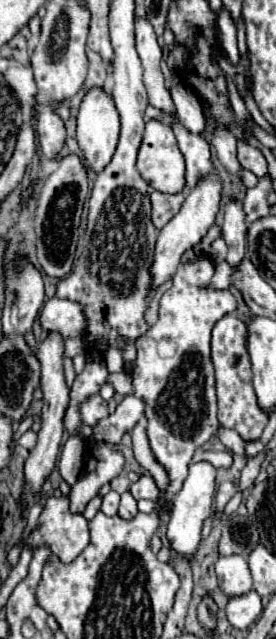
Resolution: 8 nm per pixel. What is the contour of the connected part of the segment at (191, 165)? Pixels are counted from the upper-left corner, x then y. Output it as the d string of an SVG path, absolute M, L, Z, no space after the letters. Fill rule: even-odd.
M174 113L164 115L164 121L172 127L178 147L182 155L186 157L186 187L192 189L200 177L212 171L212 159L210 159L210 145L204 137L190 133Z

